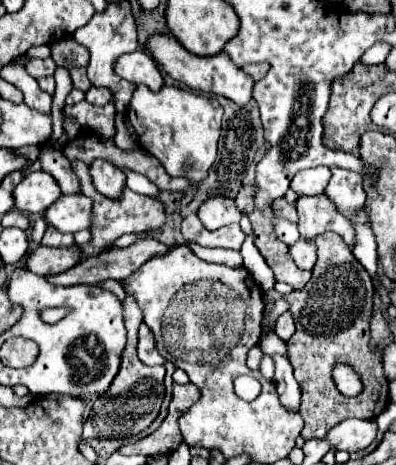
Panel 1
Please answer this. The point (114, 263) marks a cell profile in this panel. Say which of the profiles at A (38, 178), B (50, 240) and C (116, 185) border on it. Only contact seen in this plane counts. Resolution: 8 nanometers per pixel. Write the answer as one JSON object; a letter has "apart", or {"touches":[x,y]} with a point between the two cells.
{"A":"apart","B":"apart","C":"apart"}

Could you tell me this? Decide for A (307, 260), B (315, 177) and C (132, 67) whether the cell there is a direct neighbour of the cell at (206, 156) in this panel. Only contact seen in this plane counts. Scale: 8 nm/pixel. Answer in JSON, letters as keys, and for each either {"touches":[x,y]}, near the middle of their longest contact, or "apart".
{"A":"apart","B":"apart","C":{"touches":[149,87]}}

